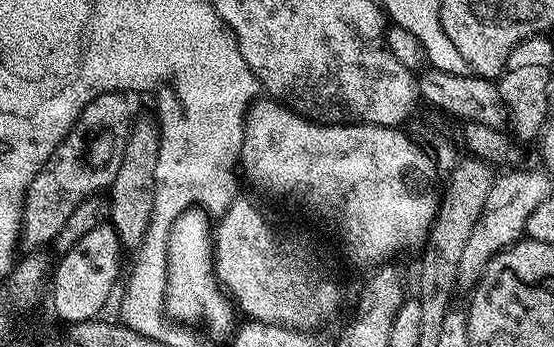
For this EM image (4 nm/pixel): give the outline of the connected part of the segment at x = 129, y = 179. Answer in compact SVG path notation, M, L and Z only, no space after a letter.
M134 121L127 136L127 145L123 147L119 172L115 172L115 180L107 191L107 218L126 251L136 251L149 230L155 204L155 164L159 164L160 151L161 132L156 121Z

